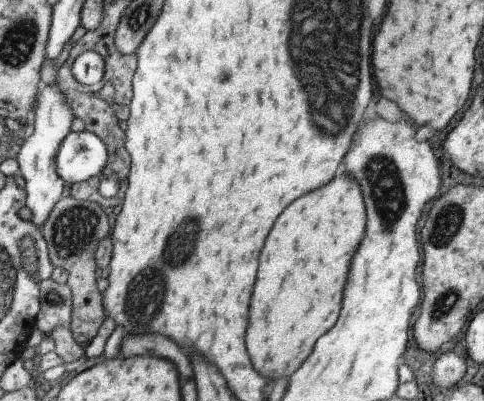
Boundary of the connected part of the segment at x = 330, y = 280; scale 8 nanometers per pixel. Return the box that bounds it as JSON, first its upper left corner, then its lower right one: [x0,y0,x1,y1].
[246,164,364,376]

